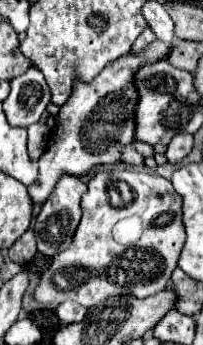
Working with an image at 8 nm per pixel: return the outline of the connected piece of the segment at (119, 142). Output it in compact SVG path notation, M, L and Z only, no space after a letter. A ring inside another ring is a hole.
M155 40L141 52L129 52L113 62L109 62L93 82L75 82L71 98L61 106L57 118L57 128L49 138L47 150L39 158L39 178L29 186L33 202L47 200L57 180L63 174L85 176L93 166L117 164L121 162L121 152L125 146L135 142L135 108L139 102L139 92L135 88L135 74L147 64L165 60L171 52L171 44Z

